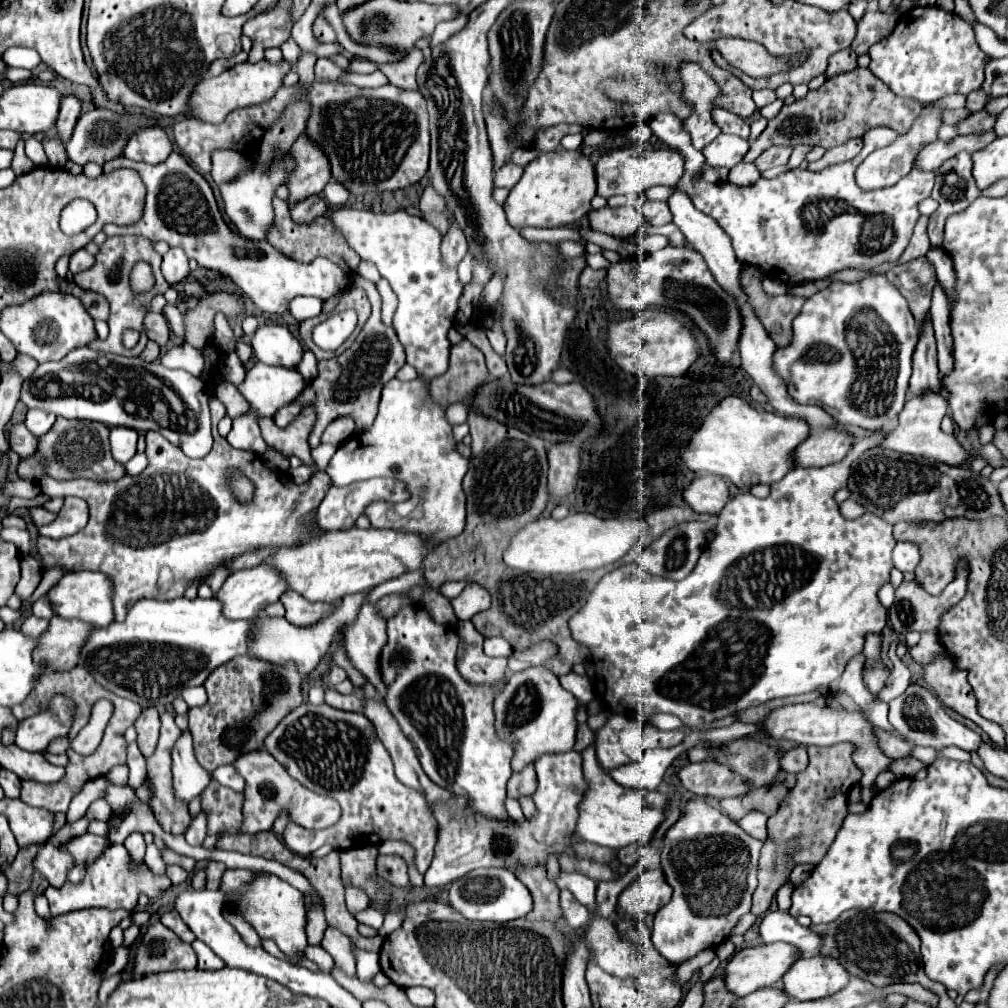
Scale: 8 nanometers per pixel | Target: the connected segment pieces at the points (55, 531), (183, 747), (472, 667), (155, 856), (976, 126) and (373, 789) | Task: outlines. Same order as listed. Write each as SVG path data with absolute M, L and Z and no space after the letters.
M65 498L65 506L57 514L55 522L41 526L39 534L49 536L49 538L65 538L83 530L87 520L89 520L87 504L81 498Z
M189 732L181 734L171 756L173 756L173 796L189 804L195 796L199 796L199 792L205 790L211 774L197 764Z
M457 622L461 638L457 652L457 670L465 680L477 686L503 686L507 684L507 658L489 658L483 654L483 636L471 622Z
M147 846L145 864L147 864L147 868L149 868L153 874L157 874L157 876L163 876L163 874L165 874L165 868L167 868L167 864L163 862L163 858L161 858L161 852L159 852L155 846Z
M973 112L971 116L959 120L955 124L959 134L973 134L973 132L983 132L983 130L991 130L995 124L995 116L987 114L987 112Z
M303 702L277 724L263 746L295 780L301 780L301 784L317 794L337 798L343 810L341 820L333 828L307 830L299 824L287 824L283 840L291 852L307 858L325 844L335 850L349 850L385 840L403 840L413 846L413 864L425 874L433 860L437 824L433 824L433 816L429 816L425 796L397 780L393 760L365 716L359 712L335 710L327 704L315 706Z

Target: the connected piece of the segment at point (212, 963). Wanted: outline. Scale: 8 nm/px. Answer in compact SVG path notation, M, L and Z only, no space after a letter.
M195 940L191 946L193 946L193 950L195 950L197 958L199 958L199 964L197 964L199 970L221 970L225 966L225 962L201 940Z

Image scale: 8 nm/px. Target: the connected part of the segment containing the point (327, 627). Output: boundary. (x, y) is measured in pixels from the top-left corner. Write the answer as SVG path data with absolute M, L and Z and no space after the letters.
M359 592L355 596L345 596L341 600L341 608L337 608L337 612L333 612L333 616L327 616L321 624L317 624L317 628L293 628L293 624L289 624L285 618L269 618L263 616L257 620L257 628L261 628L261 632L265 632L265 636L261 636L261 640L257 640L257 644L253 644L253 656L261 658L261 660L269 660L269 662L277 662L277 664L285 664L285 662L295 662L299 672L303 676L309 676L317 664L321 662L321 658L325 656L329 644L333 642L333 632L337 628L341 628L343 624L349 624L355 620L357 616L357 608L365 602L365 594L367 592Z

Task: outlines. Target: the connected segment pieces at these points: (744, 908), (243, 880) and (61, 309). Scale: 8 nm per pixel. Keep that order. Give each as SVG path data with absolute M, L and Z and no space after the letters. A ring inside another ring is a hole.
M703 798L689 800L683 812L683 818L669 828L669 836L665 836L661 850L661 868L673 886L673 898L655 914L653 924L653 946L673 964L681 964L701 950L725 942L739 918L751 910L751 896L757 888L757 862L763 848L761 840L751 838L735 820L721 814L715 806L709 806Z
M245 868L245 870L229 870L227 874L223 874L219 890L229 892L227 906L235 914L243 916L257 930L259 938L273 940L279 946L279 950L283 950L289 958L303 954L307 946L307 936L305 936L305 912L307 910L305 910L305 896L297 888L293 888L291 884L287 884L285 880L273 874ZM243 886L247 886L245 892L241 892Z
M43 292L41 296L35 296L21 306L5 308L1 318L1 332L15 344L19 354L27 354L39 364L61 360L73 348L85 346L97 336L93 328L93 318L85 312L81 302L75 296L61 292Z

